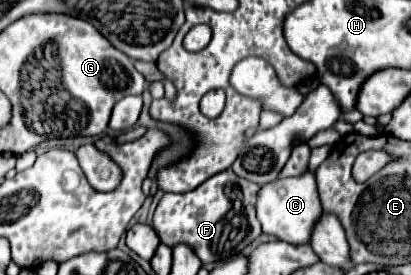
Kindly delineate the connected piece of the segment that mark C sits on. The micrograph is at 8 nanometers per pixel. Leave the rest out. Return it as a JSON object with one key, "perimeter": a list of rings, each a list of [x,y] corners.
{"perimeter":[[[307,169],[303,175],[275,179],[273,183],[261,185],[259,193],[257,193],[255,209],[257,209],[257,219],[261,223],[263,233],[273,235],[273,237],[293,243],[293,245],[309,243],[309,231],[313,229],[317,215],[321,215],[321,203],[319,203],[315,175]]]}

